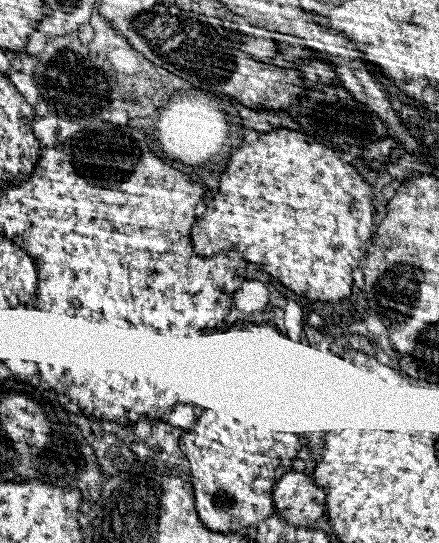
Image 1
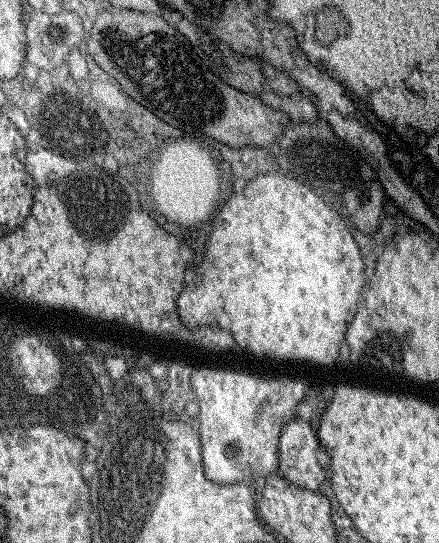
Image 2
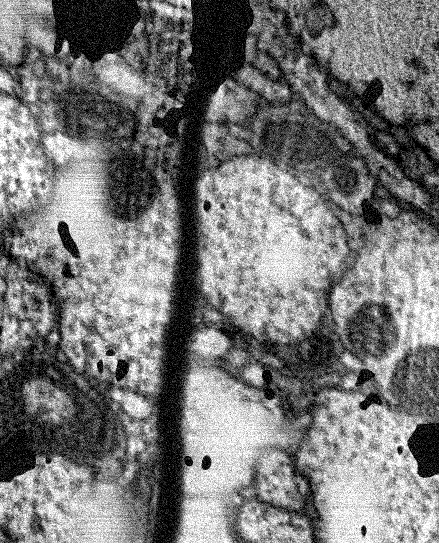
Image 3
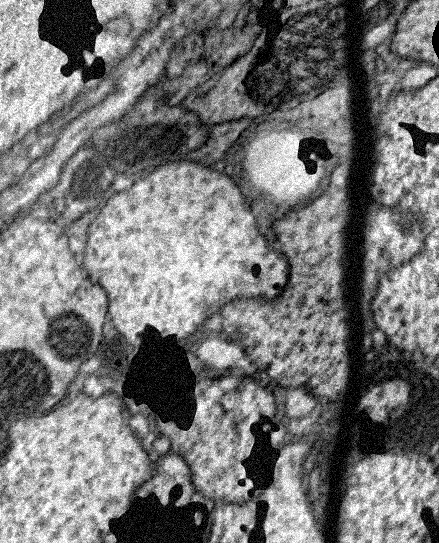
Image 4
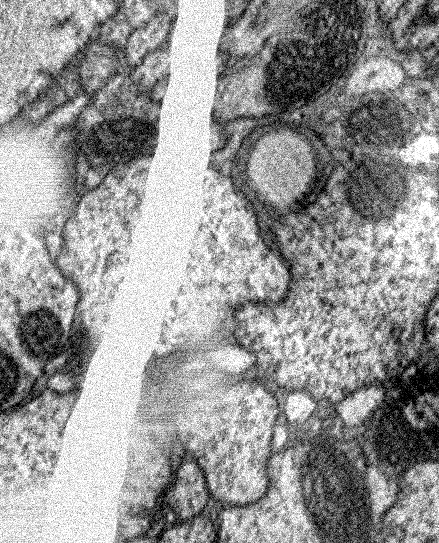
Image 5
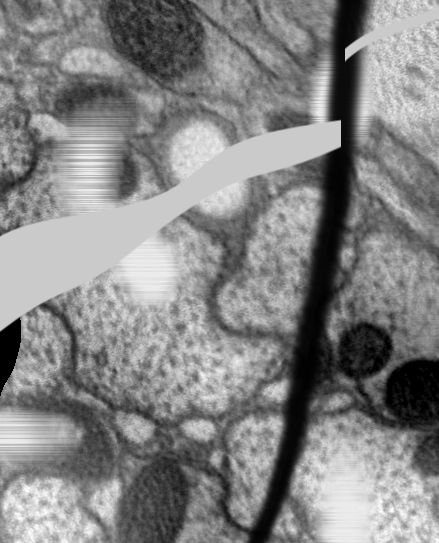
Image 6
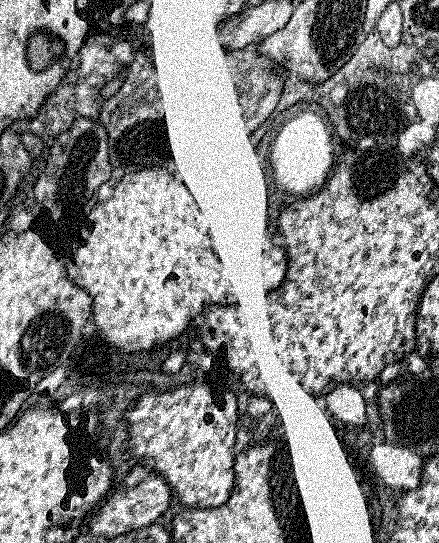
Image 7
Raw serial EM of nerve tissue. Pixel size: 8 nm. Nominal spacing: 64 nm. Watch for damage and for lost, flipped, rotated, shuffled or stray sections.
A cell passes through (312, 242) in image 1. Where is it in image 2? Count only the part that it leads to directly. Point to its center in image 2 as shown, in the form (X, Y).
(278, 267)

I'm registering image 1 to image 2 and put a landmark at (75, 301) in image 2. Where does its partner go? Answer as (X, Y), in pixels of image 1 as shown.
(85, 243)

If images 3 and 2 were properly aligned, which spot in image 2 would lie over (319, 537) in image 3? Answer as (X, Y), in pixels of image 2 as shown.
(334, 523)

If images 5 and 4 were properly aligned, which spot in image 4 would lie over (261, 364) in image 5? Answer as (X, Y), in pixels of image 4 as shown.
(254, 361)

